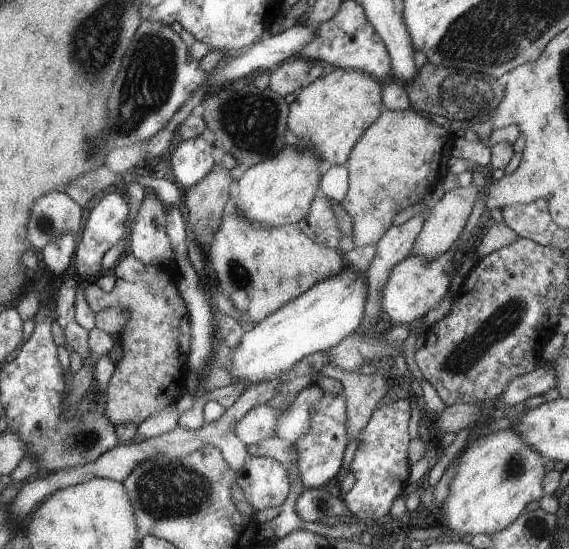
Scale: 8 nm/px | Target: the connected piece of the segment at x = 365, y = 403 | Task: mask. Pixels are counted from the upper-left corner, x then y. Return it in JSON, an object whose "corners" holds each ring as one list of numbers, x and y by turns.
{"corners":[[324,365,320,374,324,377,338,379,342,383,343,396,346,400,346,429,347,440,356,441,368,423,370,416,380,403,380,399,386,397,388,381,386,373,382,370,365,375,358,371,347,372,341,367]]}

